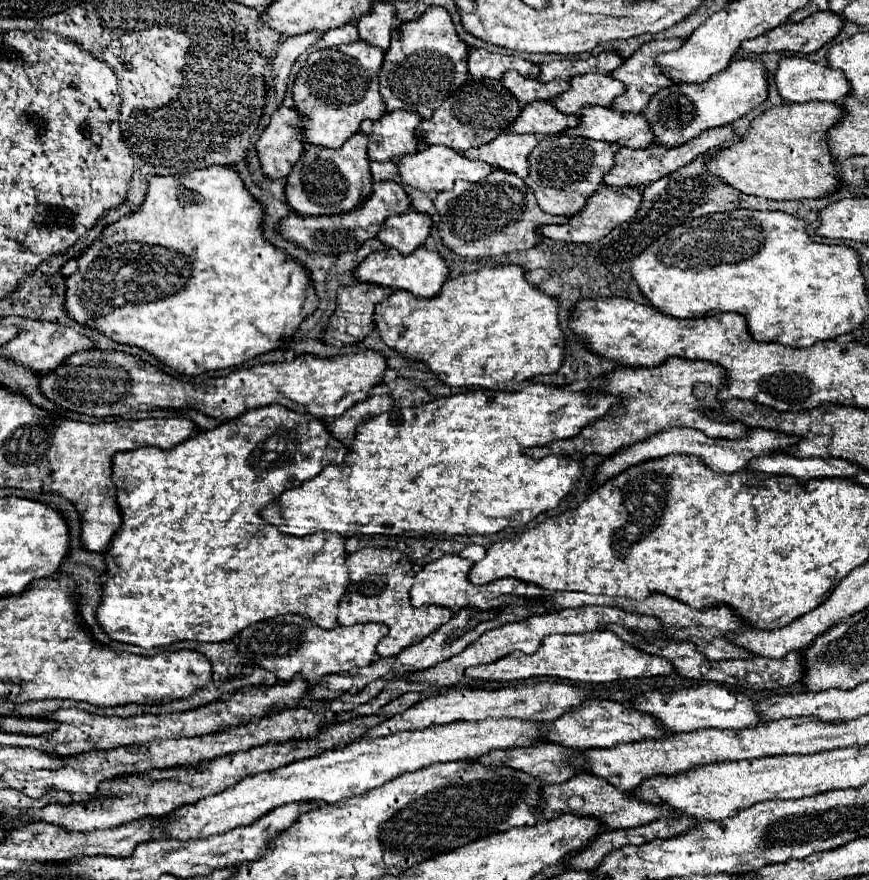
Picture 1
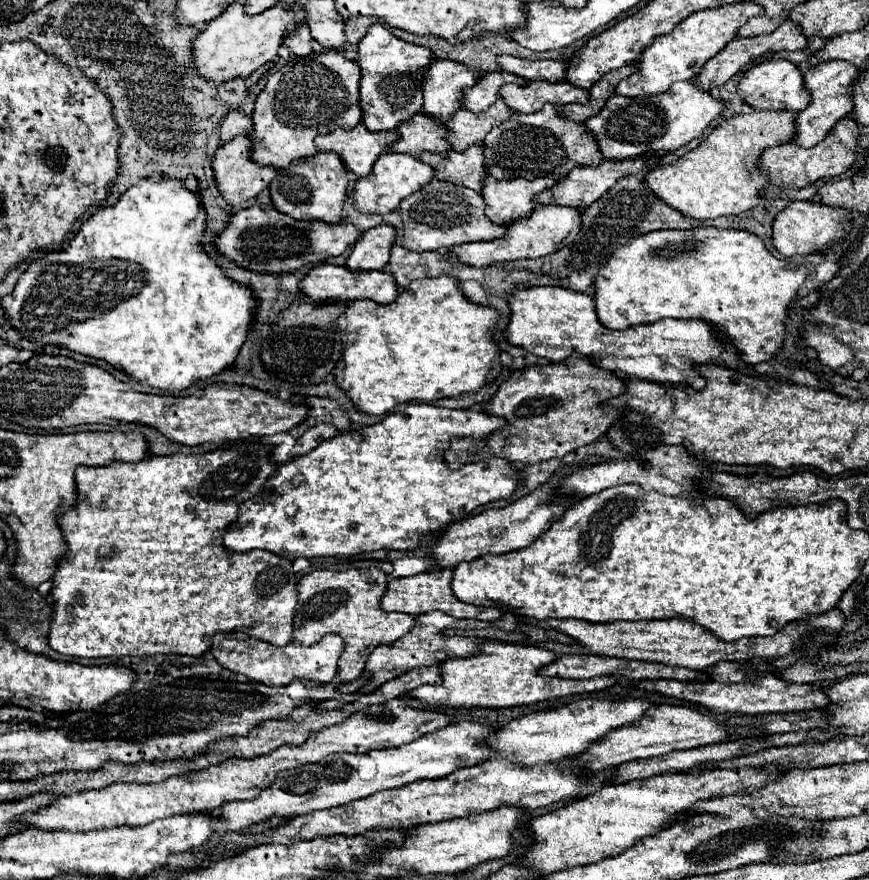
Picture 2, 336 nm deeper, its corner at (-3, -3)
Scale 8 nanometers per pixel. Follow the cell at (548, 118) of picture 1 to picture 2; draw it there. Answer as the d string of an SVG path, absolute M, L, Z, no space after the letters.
M497 99L483 113L471 113L465 109L457 109L449 117L449 123L445 121L447 141L451 143L451 149L463 151L469 145L481 143L481 139L485 139L485 135L489 133L489 127L503 123L503 119L507 119L507 115L511 115L509 107L505 107L505 103L501 103L501 99Z

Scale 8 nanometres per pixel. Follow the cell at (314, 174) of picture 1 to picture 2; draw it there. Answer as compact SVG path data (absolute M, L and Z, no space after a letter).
M317 153L309 159L297 159L287 169L279 169L275 179L269 185L273 207L297 221L323 221L323 223L341 223L341 207L347 199L347 169L335 153Z

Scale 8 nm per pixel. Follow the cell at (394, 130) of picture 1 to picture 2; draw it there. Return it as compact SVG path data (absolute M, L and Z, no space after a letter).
M357 125L355 129L337 129L329 135L317 135L315 145L319 151L333 151L341 157L343 165L355 173L357 177L369 175L373 163L381 153L387 151L387 145L391 141L397 141L395 131L383 131L383 133L371 133L365 131L363 125Z

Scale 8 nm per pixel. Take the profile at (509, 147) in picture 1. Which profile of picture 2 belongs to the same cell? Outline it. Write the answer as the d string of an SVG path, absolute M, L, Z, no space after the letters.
M471 145L459 153L457 151L421 153L417 155L417 159L433 167L435 179L463 185L473 191L479 191L483 179L487 177L485 157L481 155L481 145Z

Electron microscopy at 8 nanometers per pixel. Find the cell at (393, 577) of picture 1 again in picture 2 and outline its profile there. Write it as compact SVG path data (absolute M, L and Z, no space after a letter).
M377 567L349 569L341 573L313 571L301 575L295 587L297 607L293 617L293 641L299 645L313 645L321 641L323 635L339 635L343 639L343 655L337 665L337 679L341 683L355 681L363 673L365 661L375 647L393 643L413 627L411 615L381 611L379 601L387 587L387 575Z

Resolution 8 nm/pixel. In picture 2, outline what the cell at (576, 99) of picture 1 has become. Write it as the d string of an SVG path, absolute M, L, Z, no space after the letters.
M531 81L525 87L515 83L505 83L499 91L499 97L505 105L515 113L531 113L539 111L545 103L555 107L569 105L569 103L585 103L589 93L585 89L573 87L571 83L545 83L545 81Z

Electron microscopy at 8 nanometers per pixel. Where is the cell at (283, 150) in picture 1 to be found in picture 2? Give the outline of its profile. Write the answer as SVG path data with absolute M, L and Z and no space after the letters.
M235 137L233 141L225 143L223 147L219 147L213 155L213 177L215 177L215 185L221 193L221 197L225 201L229 201L229 205L237 205L237 203L245 203L253 197L257 197L263 189L269 187L271 179L275 177L277 169L275 167L259 167L251 161L251 143L247 137Z

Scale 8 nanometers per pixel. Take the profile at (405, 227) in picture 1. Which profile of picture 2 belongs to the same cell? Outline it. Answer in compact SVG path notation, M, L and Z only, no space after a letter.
M377 225L365 231L353 245L347 257L347 269L351 271L381 271L391 255L395 241L395 229L391 225Z

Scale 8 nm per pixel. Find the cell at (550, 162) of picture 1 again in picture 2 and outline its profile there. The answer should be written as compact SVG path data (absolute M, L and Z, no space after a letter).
M487 177L481 187L481 197L485 201L485 215L489 221L507 225L525 215L529 215L535 207L533 197L557 183L553 177L541 179L511 179L497 181Z

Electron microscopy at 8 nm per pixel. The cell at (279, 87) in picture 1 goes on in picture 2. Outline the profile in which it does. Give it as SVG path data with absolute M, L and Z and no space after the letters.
M231 111L223 117L221 127L219 127L219 141L229 143L237 135L249 135L251 131L251 117L239 111Z

